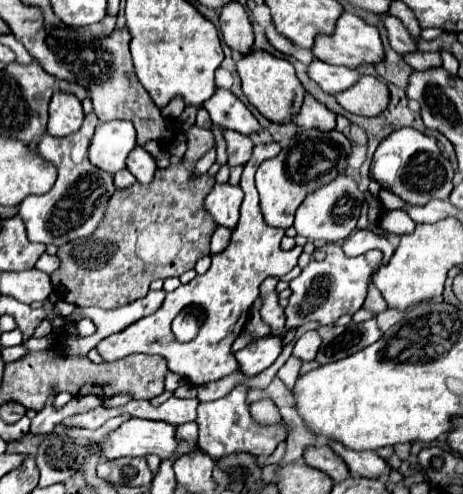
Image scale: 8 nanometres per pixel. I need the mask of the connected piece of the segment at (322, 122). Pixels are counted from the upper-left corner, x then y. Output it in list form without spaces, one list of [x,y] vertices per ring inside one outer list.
[[[306,94],[300,114],[294,116],[294,124],[298,124],[302,130],[316,128],[320,132],[328,132],[328,130],[336,128],[336,116],[324,104],[320,104],[316,98]]]

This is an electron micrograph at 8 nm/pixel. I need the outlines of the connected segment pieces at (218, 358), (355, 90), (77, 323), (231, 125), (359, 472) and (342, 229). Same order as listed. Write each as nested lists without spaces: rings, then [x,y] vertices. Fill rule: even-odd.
[[[276,142],[260,144],[254,148],[252,162],[248,162],[244,166],[244,174],[240,180],[240,188],[244,190],[244,202],[240,206],[240,222],[232,230],[232,240],[230,240],[228,248],[222,254],[212,256],[210,270],[204,276],[196,276],[192,282],[166,294],[162,306],[152,316],[140,318],[138,322],[130,324],[126,330],[112,334],[112,336],[104,338],[102,342],[98,342],[96,350],[100,352],[100,356],[106,362],[120,360],[134,352],[158,354],[168,362],[168,370],[188,378],[196,386],[218,380],[222,376],[238,370],[238,362],[230,354],[230,346],[244,328],[244,322],[246,322],[244,318],[248,316],[250,306],[258,298],[260,284],[270,276],[282,278],[284,274],[288,274],[296,266],[298,256],[302,252],[302,246],[294,246],[288,252],[280,250],[280,240],[282,240],[284,232],[280,228],[266,226],[260,206],[258,206],[258,190],[254,184],[254,174],[264,160],[274,158],[278,152],[280,152],[280,146]],[[186,308],[200,310],[204,314],[204,324],[198,330],[194,340],[178,342],[174,338],[170,326],[172,326],[172,320],[176,318],[176,314],[180,314]]]
[[[360,76],[354,86],[336,94],[336,102],[358,116],[376,116],[386,110],[390,102],[388,88],[376,76]]]
[[[78,318],[78,320],[74,320],[74,328],[78,330],[78,336],[90,336],[96,330],[96,326],[94,326],[94,322],[90,318]]]
[[[218,88],[216,94],[204,104],[204,108],[210,112],[212,122],[220,128],[236,130],[244,136],[252,136],[260,132],[258,120],[230,90]]]
[[[328,442],[328,446],[346,462],[352,476],[378,478],[378,476],[390,472],[386,460],[382,460],[376,452],[360,452],[360,454],[356,454],[354,450],[348,450],[346,446],[340,446],[340,442]]]
[[[340,176],[328,182],[328,186],[322,186],[320,190],[314,190],[304,198],[304,202],[296,212],[294,228],[298,230],[300,236],[306,236],[308,240],[324,240],[324,242],[344,240],[356,230],[356,222],[364,202],[366,194],[358,188],[358,184],[348,176]]]

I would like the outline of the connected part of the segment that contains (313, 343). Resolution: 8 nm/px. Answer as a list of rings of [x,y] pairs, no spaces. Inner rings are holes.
[[[308,330],[304,336],[300,336],[294,344],[294,350],[292,350],[292,356],[296,356],[298,360],[302,362],[310,362],[314,360],[316,352],[318,352],[318,346],[320,346],[320,336],[316,330]]]

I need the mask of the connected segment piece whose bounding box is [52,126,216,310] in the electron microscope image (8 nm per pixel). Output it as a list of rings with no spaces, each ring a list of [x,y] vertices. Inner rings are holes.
[[[192,126],[186,138],[188,150],[182,164],[158,170],[154,182],[146,186],[134,184],[116,190],[108,200],[104,222],[100,222],[88,238],[58,248],[56,256],[60,258],[60,268],[52,272],[52,282],[66,302],[114,310],[144,298],[152,280],[178,278],[192,270],[198,258],[210,254],[210,238],[216,230],[216,222],[204,210],[204,198],[210,194],[216,180],[206,174],[194,178],[190,170],[200,156],[214,148],[214,136],[210,130]],[[180,202],[192,202],[192,206],[180,206]],[[66,282],[72,282],[74,286],[64,286]]]

